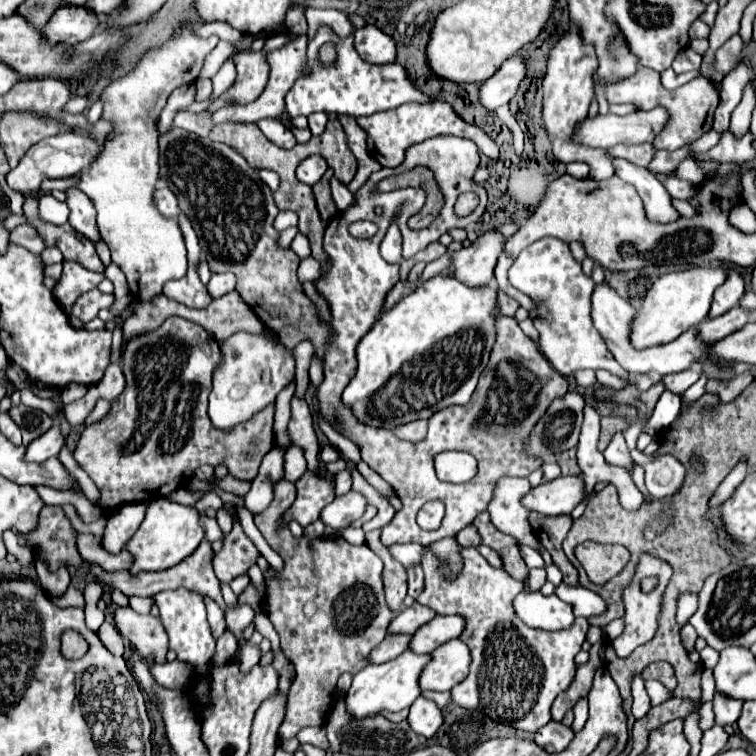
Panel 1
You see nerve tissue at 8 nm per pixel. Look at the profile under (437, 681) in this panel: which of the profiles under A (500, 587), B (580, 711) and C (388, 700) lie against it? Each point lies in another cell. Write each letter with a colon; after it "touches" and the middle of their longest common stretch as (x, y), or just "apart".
A: touches (469, 665)
B: apart
C: touches (424, 670)

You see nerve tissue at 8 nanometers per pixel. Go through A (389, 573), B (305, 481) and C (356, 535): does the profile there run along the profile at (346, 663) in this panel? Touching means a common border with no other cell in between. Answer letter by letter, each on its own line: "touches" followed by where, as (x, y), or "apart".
A: touches (381, 578)
B: touches (289, 507)
C: touches (350, 543)

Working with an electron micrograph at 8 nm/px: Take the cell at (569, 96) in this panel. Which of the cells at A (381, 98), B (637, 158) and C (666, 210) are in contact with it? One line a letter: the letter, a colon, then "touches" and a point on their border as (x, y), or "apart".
A: apart
B: touches (609, 153)
C: touches (613, 165)

